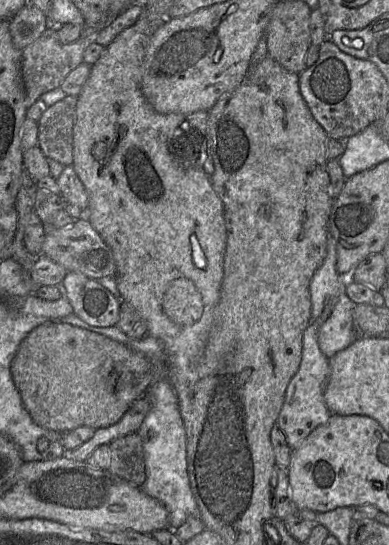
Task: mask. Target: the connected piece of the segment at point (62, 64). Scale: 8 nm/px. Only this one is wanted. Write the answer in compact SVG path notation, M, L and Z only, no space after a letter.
M46 29L33 43L22 51L21 76L25 90L25 104L29 108L46 92L60 87L66 76L83 62L83 53L93 35L87 31L76 41L62 44L57 29Z

